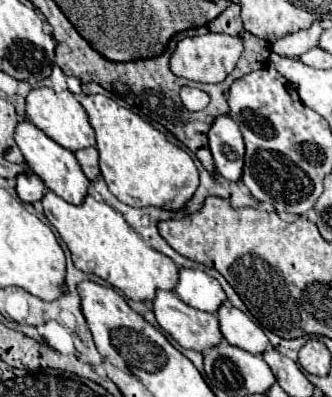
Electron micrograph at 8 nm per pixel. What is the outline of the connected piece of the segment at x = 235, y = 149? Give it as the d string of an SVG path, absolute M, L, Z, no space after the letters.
M221 115L209 129L209 147L215 159L215 169L229 181L241 179L245 145L239 125L229 117Z

